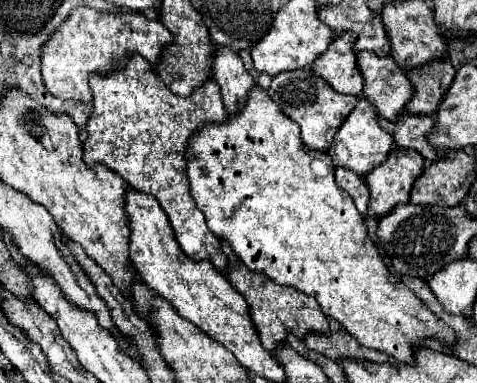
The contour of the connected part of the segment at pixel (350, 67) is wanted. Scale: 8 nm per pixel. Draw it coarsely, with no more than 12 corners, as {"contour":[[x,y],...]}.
{"contour":[[354,33],[336,35],[312,63],[338,93],[360,97]]}

